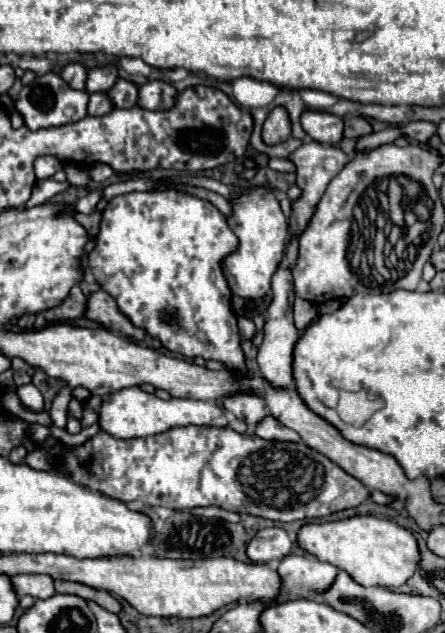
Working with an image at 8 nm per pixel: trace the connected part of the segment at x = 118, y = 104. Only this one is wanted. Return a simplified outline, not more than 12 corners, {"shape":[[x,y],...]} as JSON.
{"shape":[[119,78],[107,94],[115,108],[133,108],[139,98],[135,82]]}

